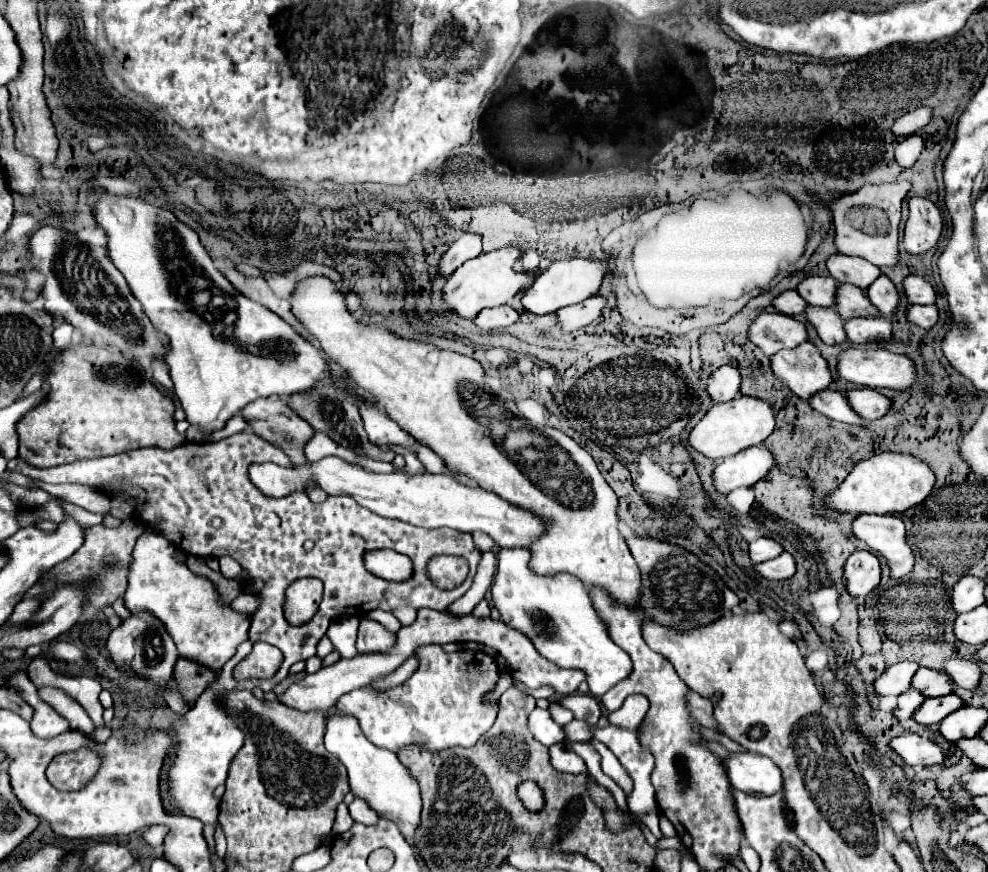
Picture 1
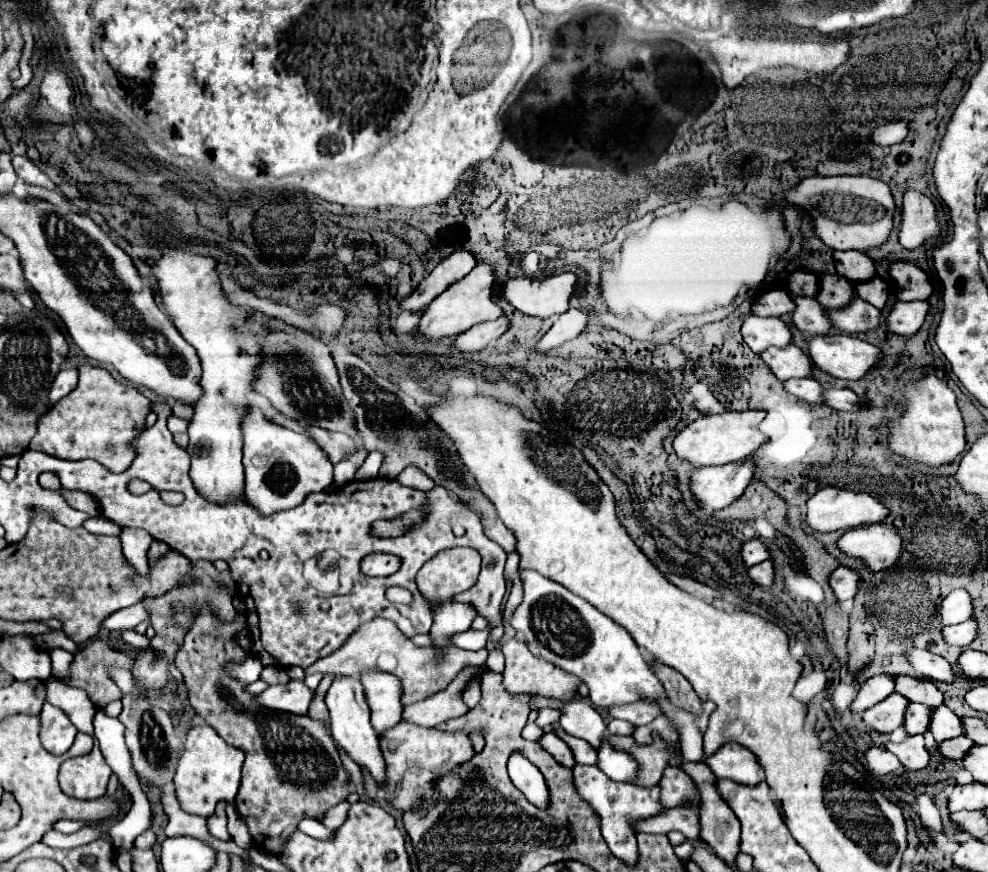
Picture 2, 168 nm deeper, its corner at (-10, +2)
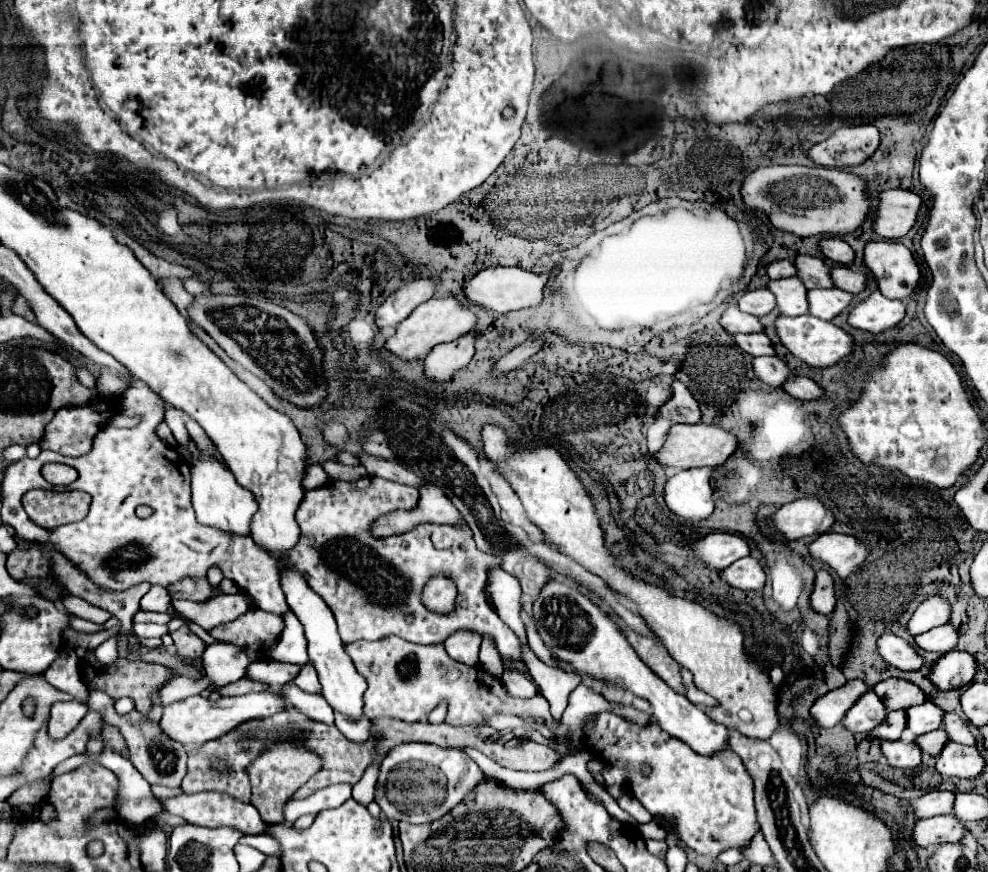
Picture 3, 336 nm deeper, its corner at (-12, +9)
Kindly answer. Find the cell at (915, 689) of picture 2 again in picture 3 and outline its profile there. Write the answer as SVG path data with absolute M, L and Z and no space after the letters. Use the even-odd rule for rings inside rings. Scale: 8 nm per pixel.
M889 677L885 681L879 681L873 691L885 701L885 705L887 705L889 711L907 709L907 707L925 703L923 689L919 689L915 683L911 683L907 679Z

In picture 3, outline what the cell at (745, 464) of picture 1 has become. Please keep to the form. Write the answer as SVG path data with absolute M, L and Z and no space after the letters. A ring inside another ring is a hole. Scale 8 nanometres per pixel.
M715 467L687 469L673 475L665 487L665 501L669 509L689 521L707 519L715 507L715 487L711 485L715 477Z

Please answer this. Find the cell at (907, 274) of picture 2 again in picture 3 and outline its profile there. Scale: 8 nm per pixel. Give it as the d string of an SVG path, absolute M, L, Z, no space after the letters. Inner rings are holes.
M897 241L867 243L865 265L875 273L879 291L889 299L905 299L921 283L921 269L913 253Z

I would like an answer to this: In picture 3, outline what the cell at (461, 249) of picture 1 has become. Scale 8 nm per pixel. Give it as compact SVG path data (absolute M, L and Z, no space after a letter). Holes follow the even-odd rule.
M415 279L411 283L405 283L401 289L391 293L383 305L379 305L375 319L379 331L387 333L387 327L399 325L403 319L411 315L411 311L431 299L437 291L437 279Z

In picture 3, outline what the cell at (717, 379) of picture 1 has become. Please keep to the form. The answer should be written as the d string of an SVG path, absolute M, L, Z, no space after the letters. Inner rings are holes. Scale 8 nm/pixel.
M673 381L671 385L673 397L661 407L661 417L671 417L675 423L699 423L701 421L701 407L693 393L681 383Z

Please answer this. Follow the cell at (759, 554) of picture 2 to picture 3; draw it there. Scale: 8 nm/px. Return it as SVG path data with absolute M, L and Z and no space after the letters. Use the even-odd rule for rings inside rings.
M709 533L705 539L689 545L693 555L711 569L723 569L751 553L749 541L737 533Z

